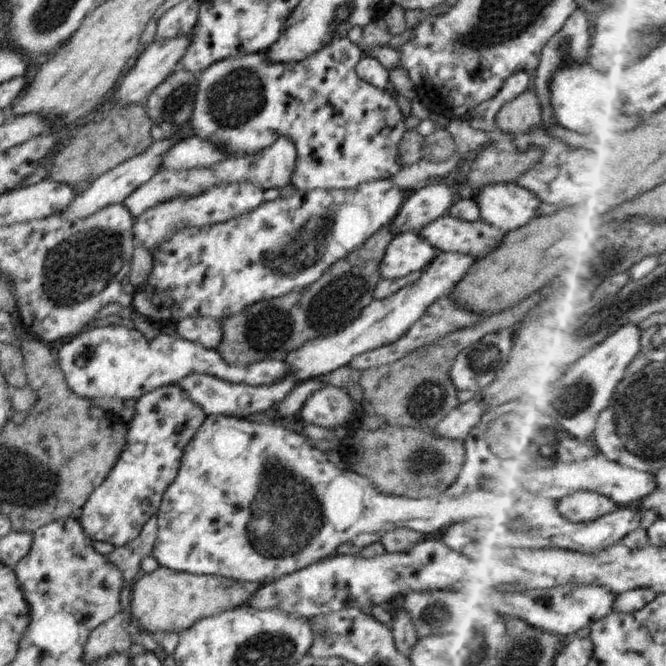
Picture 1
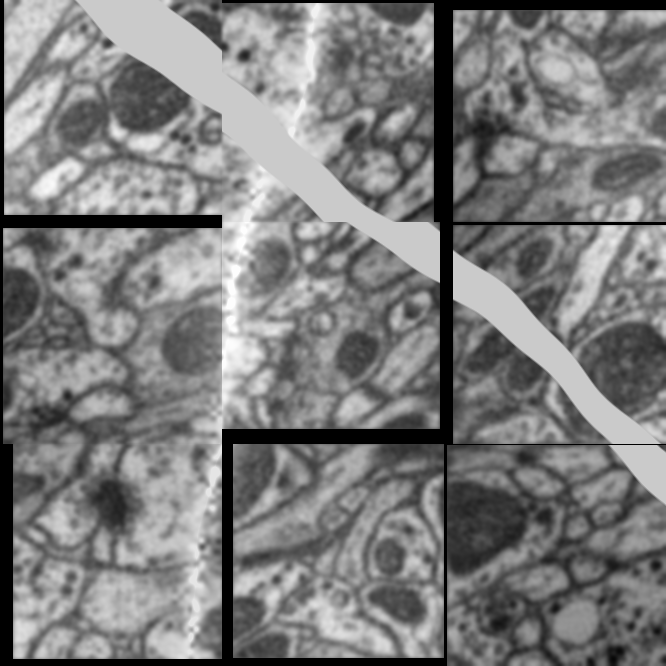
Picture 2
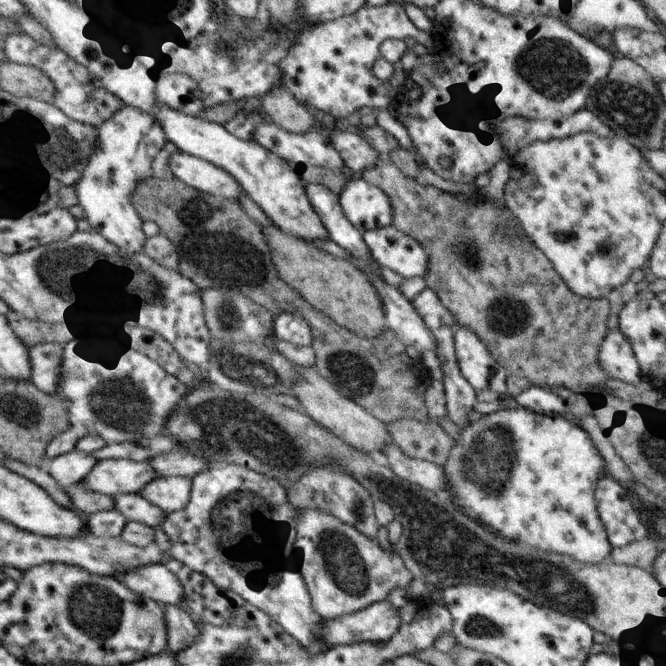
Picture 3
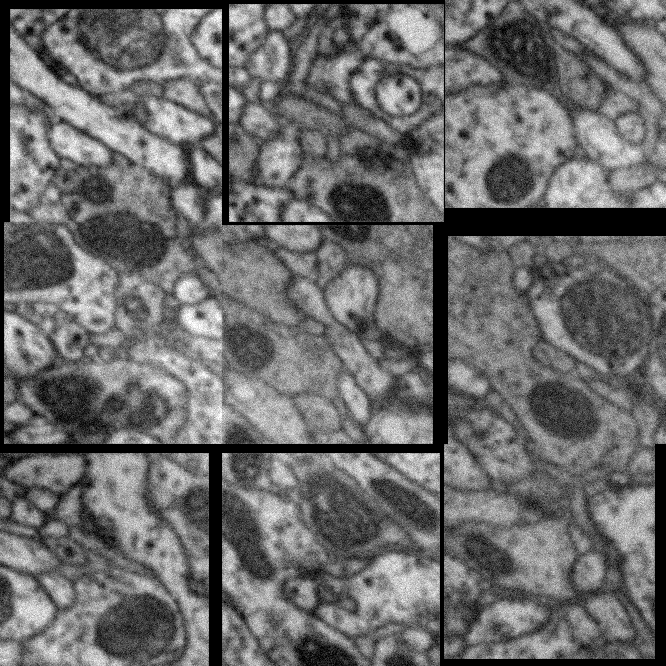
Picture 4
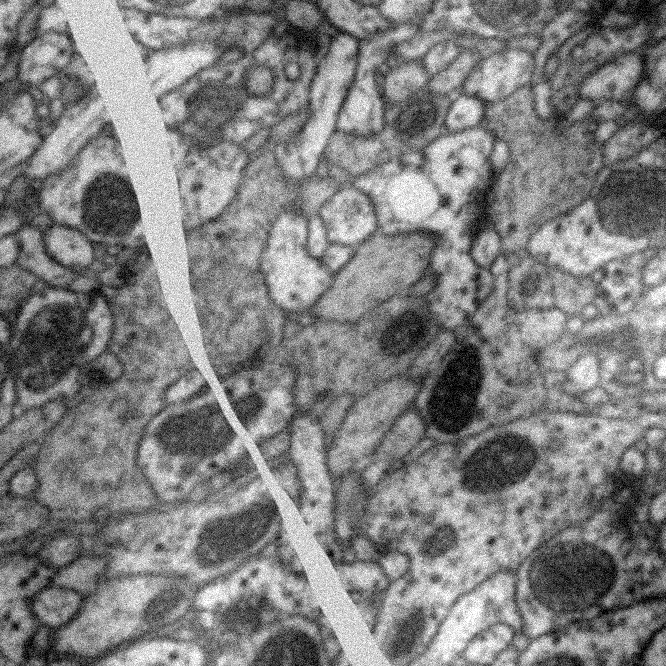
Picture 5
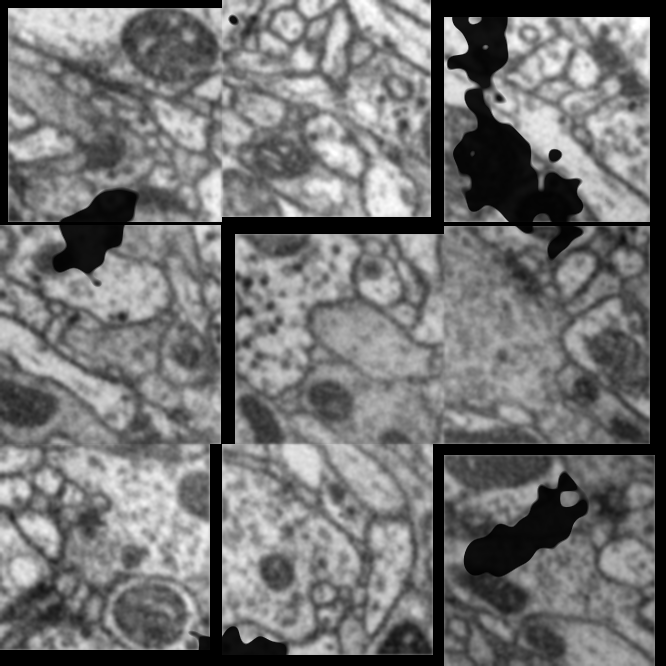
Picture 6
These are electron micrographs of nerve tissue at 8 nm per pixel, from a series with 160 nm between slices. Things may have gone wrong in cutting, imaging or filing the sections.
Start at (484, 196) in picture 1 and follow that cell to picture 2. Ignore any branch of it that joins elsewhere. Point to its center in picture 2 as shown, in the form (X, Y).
(506, 153)

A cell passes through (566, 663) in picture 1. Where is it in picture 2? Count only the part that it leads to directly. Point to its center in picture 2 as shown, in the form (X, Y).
(531, 632)

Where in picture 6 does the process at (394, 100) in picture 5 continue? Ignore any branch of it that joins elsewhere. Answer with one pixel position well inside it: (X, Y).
(262, 111)

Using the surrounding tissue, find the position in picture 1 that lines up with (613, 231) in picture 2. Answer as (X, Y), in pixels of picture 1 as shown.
(656, 275)

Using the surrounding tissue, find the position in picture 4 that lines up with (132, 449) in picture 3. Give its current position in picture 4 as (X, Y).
(39, 423)

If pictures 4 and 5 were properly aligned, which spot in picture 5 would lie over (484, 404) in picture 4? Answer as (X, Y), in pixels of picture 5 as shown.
(185, 408)

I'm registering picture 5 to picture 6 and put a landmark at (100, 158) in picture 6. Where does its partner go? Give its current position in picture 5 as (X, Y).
(608, 90)

